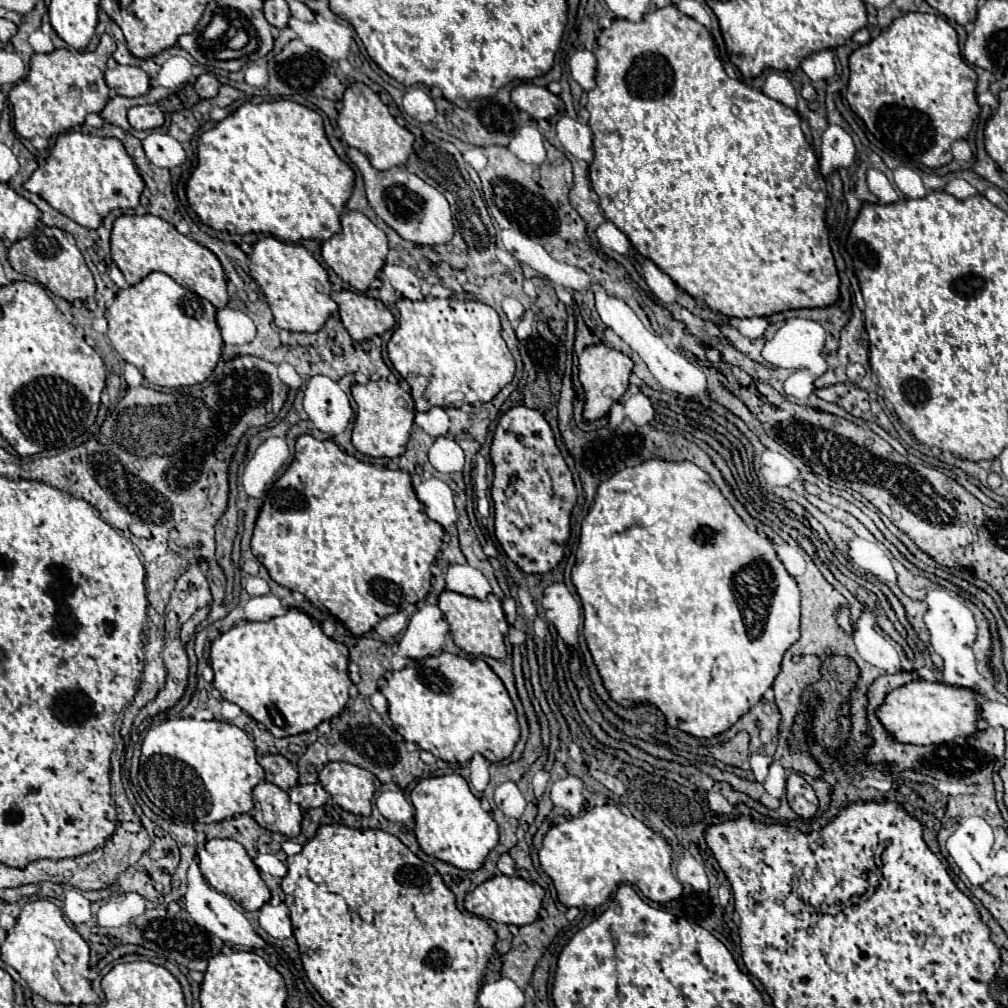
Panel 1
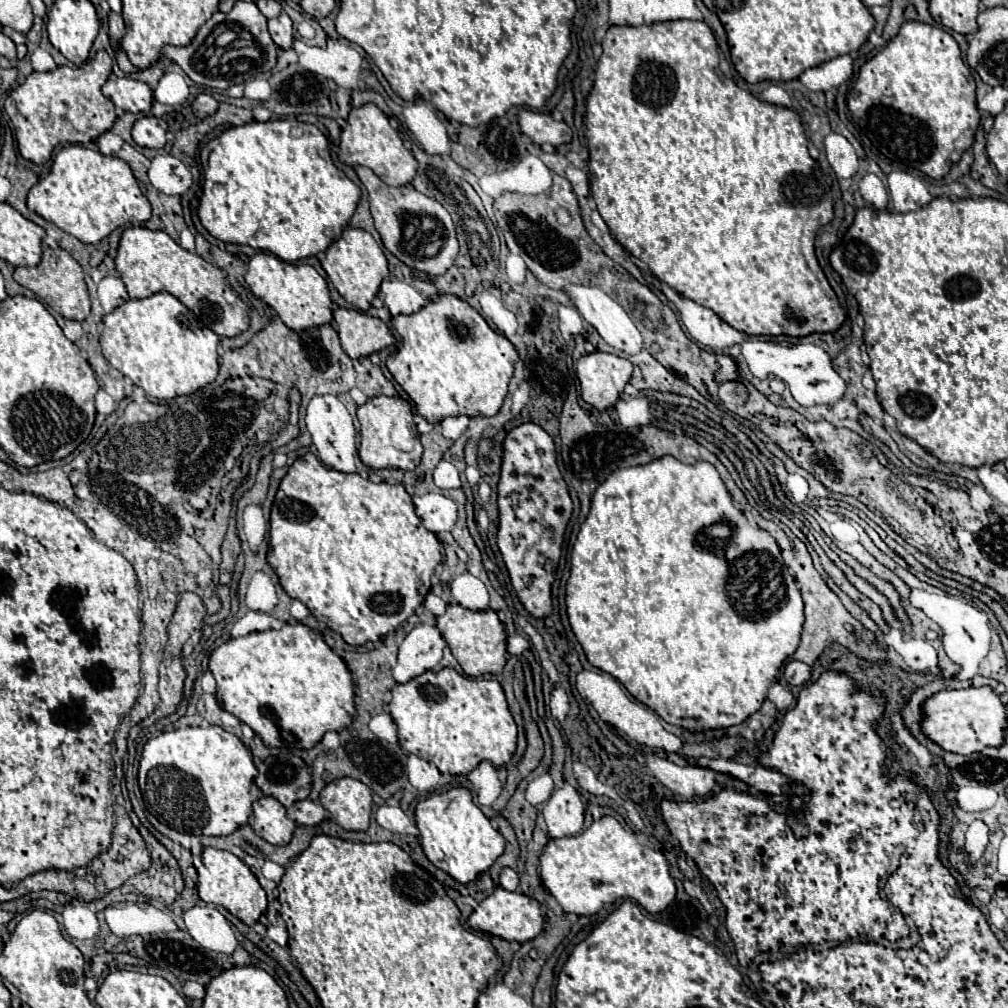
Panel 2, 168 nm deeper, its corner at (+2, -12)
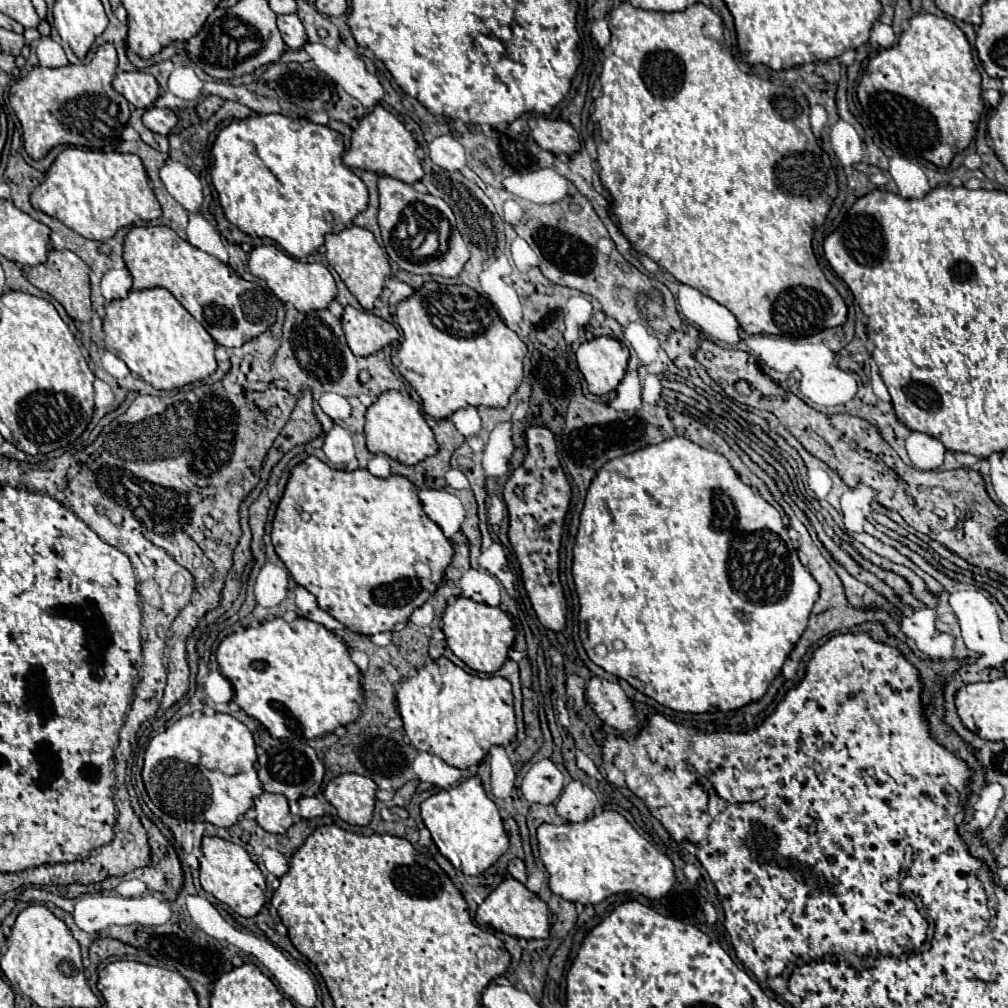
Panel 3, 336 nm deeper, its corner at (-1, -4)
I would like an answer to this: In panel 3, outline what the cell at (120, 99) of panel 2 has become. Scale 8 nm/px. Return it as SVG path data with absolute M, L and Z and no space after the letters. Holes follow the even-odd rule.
M119 69L113 79L113 87L137 109L153 107L155 99L159 97L159 85L157 85L155 77L149 73L143 73L143 71L125 73Z

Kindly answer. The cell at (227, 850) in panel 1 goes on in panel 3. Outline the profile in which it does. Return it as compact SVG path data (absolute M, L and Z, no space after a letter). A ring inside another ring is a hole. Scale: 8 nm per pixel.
M203 837L201 845L203 865L201 865L201 887L217 897L221 903L229 905L243 917L255 917L265 903L265 877L259 867L251 861L249 853L231 841L219 837Z

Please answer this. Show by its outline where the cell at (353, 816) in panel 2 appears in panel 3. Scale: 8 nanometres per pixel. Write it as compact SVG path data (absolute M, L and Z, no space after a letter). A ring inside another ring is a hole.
M343 773L325 785L323 797L337 809L337 815L345 823L367 825L373 817L375 791L377 785L373 779L357 773Z

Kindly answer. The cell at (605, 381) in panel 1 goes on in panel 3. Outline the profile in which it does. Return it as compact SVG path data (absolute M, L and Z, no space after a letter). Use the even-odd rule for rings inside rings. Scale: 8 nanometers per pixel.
M597 337L577 349L579 371L593 395L605 395L617 389L629 363L629 349L613 337Z

